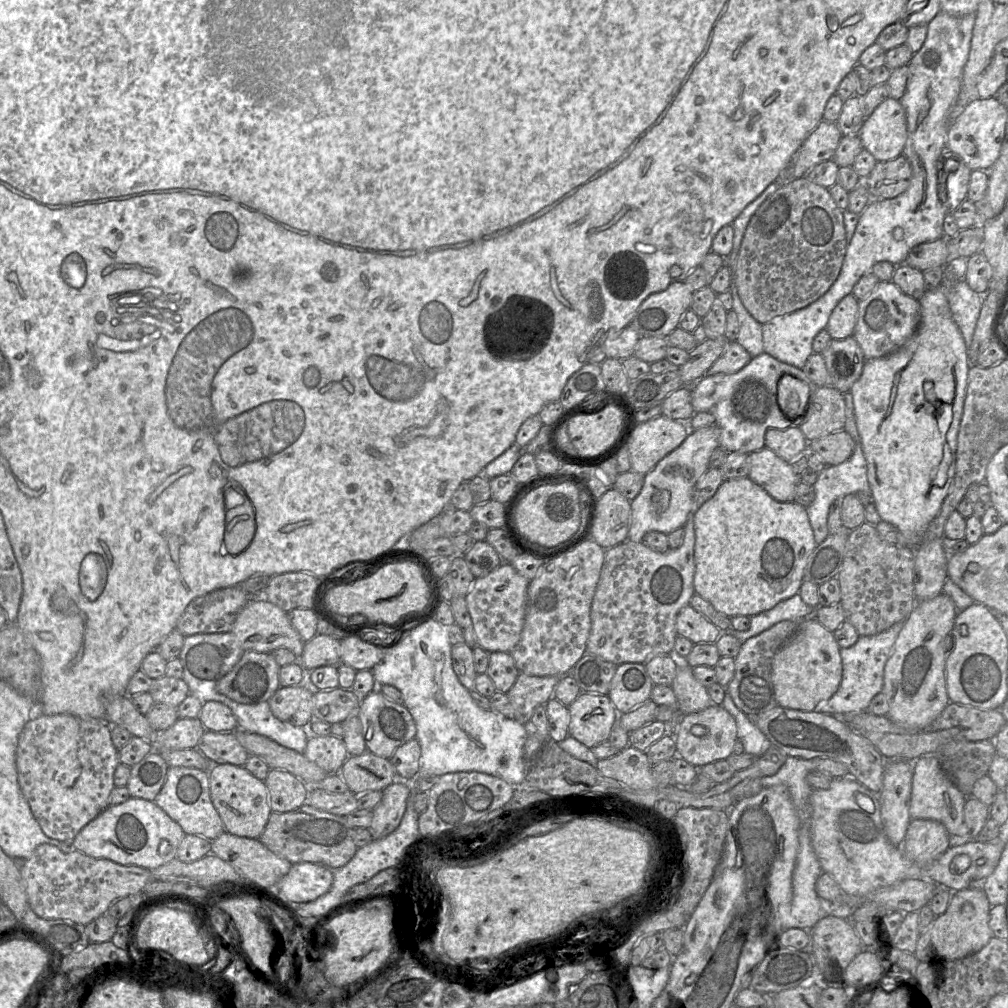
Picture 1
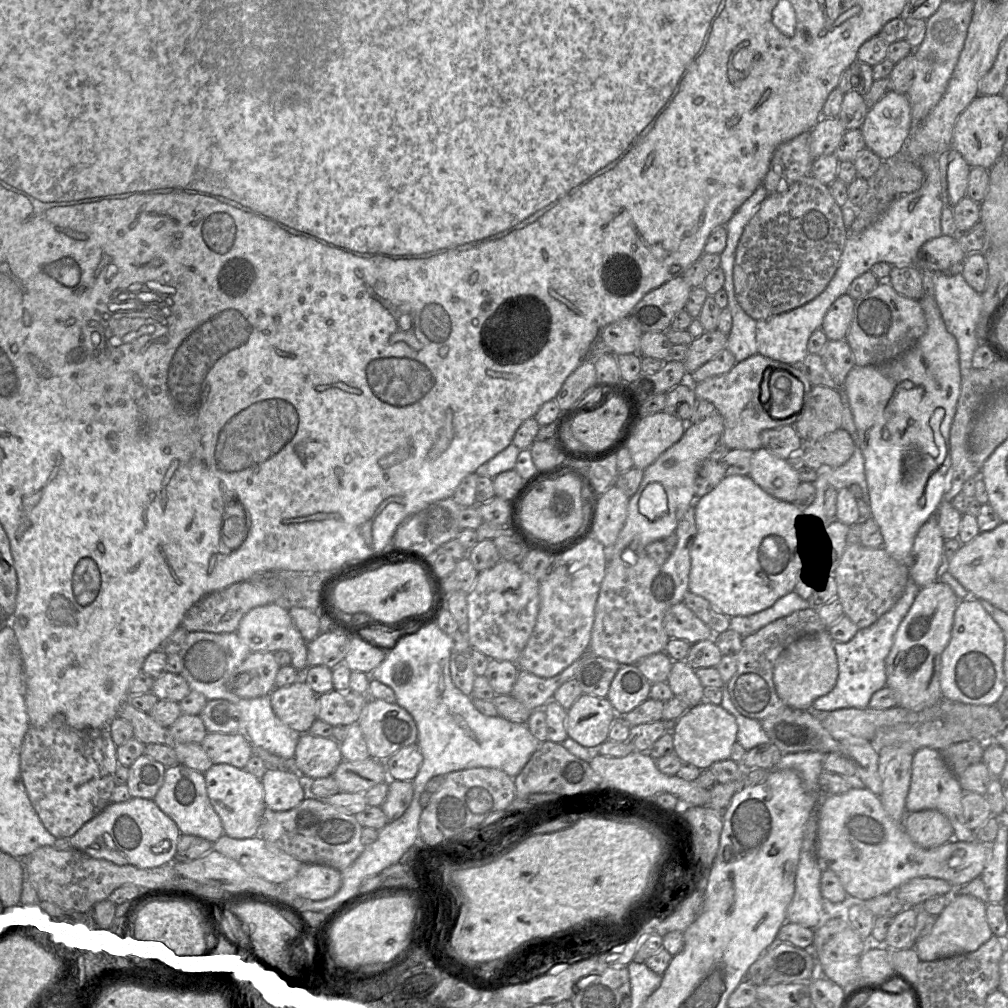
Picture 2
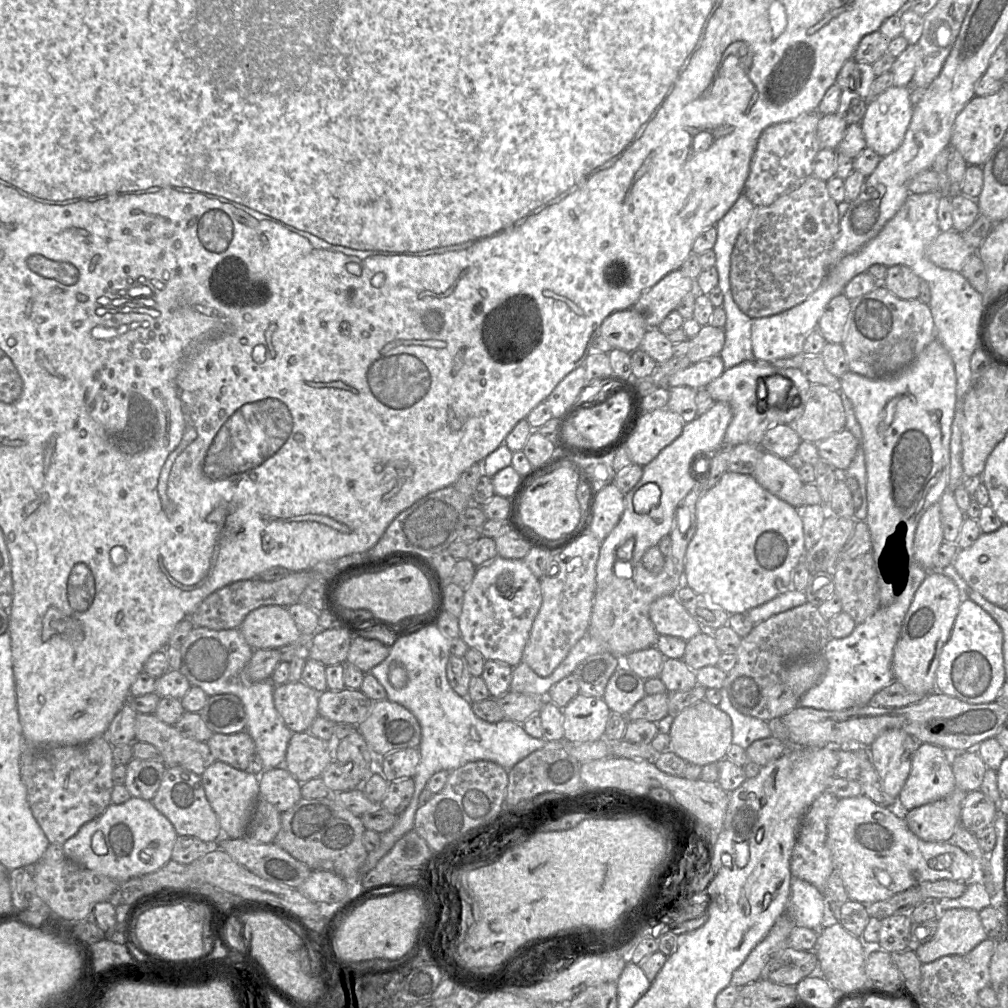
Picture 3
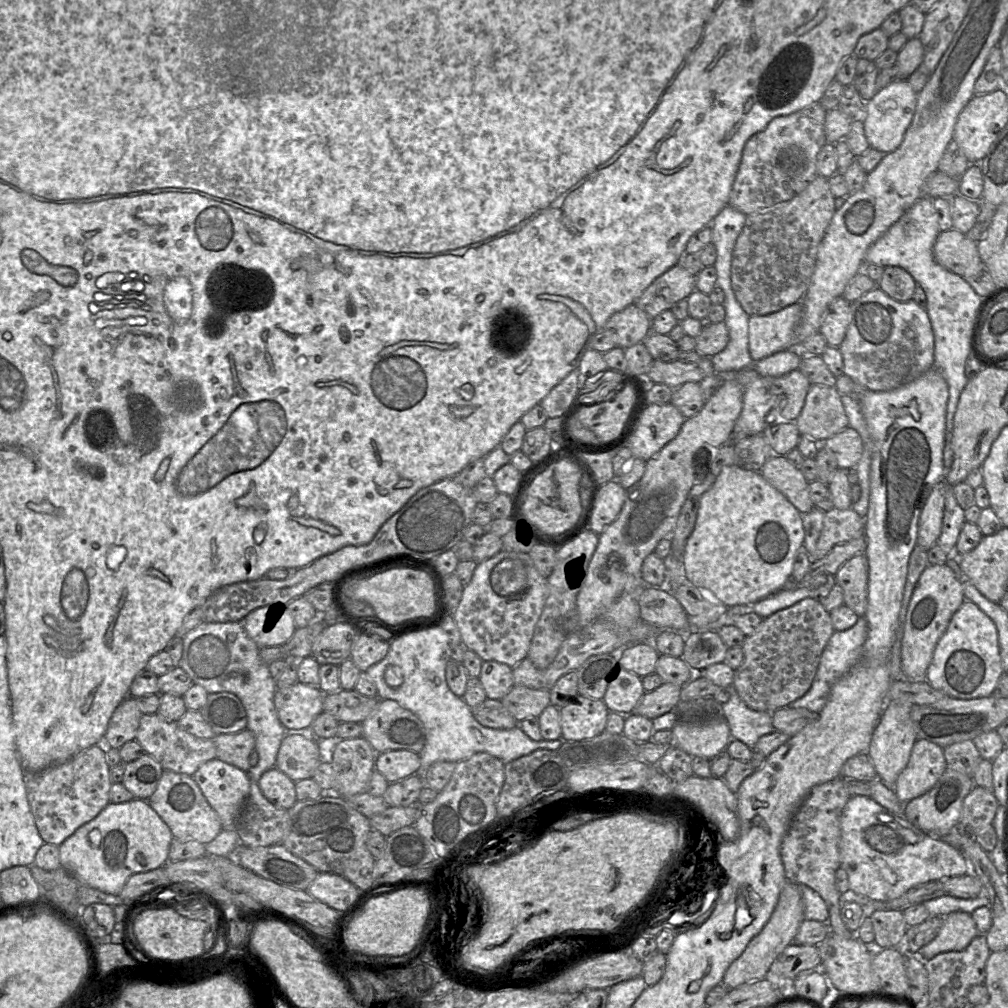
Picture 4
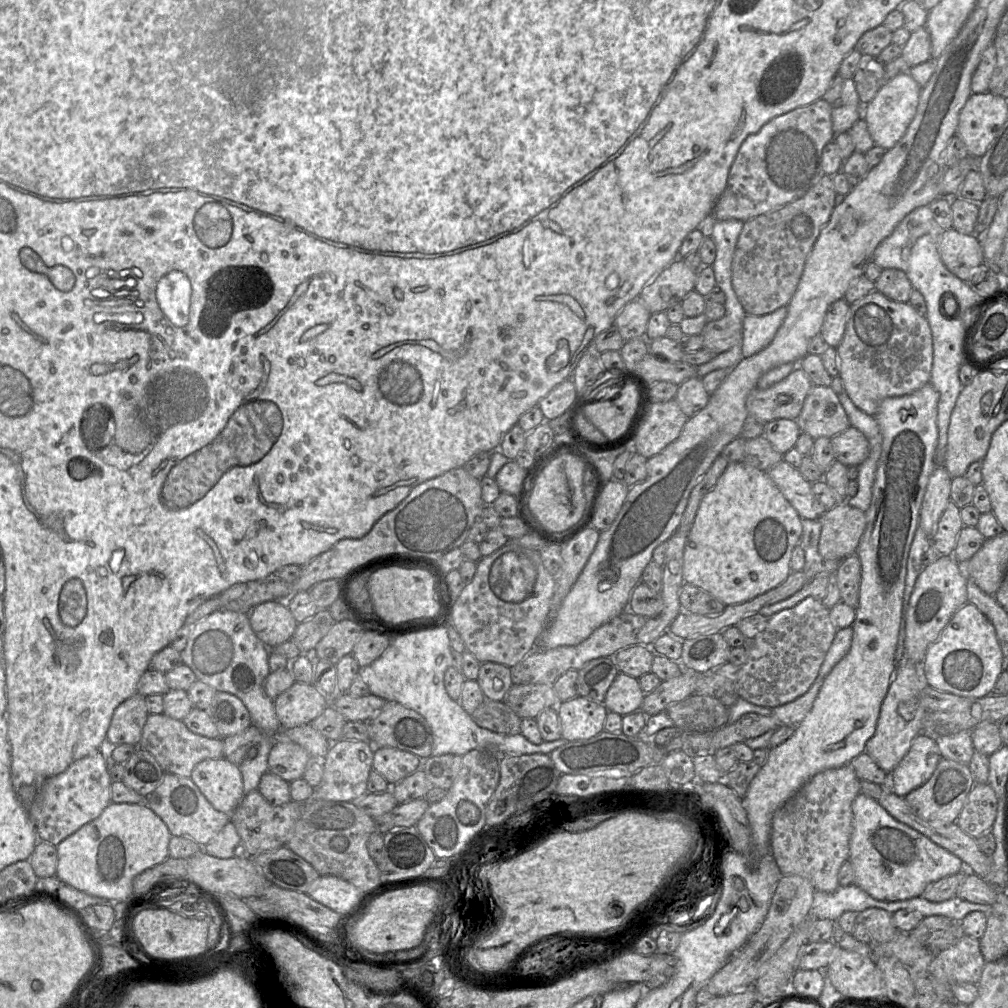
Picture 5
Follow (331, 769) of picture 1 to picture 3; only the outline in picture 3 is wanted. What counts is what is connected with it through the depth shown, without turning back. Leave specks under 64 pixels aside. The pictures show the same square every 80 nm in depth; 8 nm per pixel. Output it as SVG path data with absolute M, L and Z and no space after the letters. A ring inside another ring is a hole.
M310 731L293 733L283 766L301 783L321 777L325 768L334 761L333 742L315 737Z

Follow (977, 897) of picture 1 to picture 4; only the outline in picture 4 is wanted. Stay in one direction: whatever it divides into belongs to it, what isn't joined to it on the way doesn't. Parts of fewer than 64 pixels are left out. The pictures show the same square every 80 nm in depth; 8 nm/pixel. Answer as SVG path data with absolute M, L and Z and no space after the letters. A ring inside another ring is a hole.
M961 911L952 912L943 917L938 935L923 946L917 956L922 960L929 960L939 953L964 950L978 935L971 914Z

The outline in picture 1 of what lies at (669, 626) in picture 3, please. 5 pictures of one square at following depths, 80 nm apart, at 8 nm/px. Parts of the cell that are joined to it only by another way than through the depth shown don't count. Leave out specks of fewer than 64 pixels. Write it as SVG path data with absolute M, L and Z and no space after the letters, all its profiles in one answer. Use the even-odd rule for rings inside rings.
M691 606L683 607L676 617L677 634L693 644L715 643L722 631Z

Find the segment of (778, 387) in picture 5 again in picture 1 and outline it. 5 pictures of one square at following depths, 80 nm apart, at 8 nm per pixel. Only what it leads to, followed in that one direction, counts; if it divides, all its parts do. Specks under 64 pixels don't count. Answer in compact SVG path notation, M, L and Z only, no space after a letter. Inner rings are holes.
M762 353L736 373L704 375L691 386L691 403L694 412L708 412L714 416L715 426L719 430L719 444L723 449L729 453L750 454L765 447L768 429L799 427L805 420L817 388L802 369ZM785 374L798 378L809 387L809 399L804 412L794 419L783 414L777 401L778 382Z

